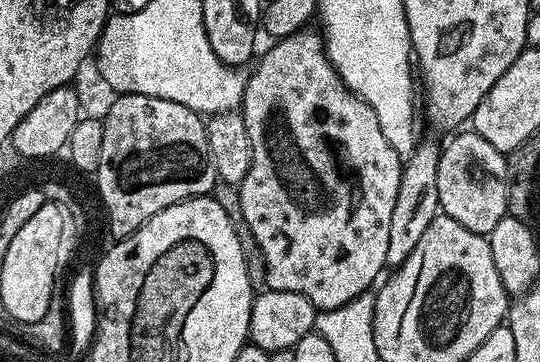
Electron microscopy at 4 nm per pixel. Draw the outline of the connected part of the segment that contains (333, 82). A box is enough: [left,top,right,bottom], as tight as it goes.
[238,28,402,311]

